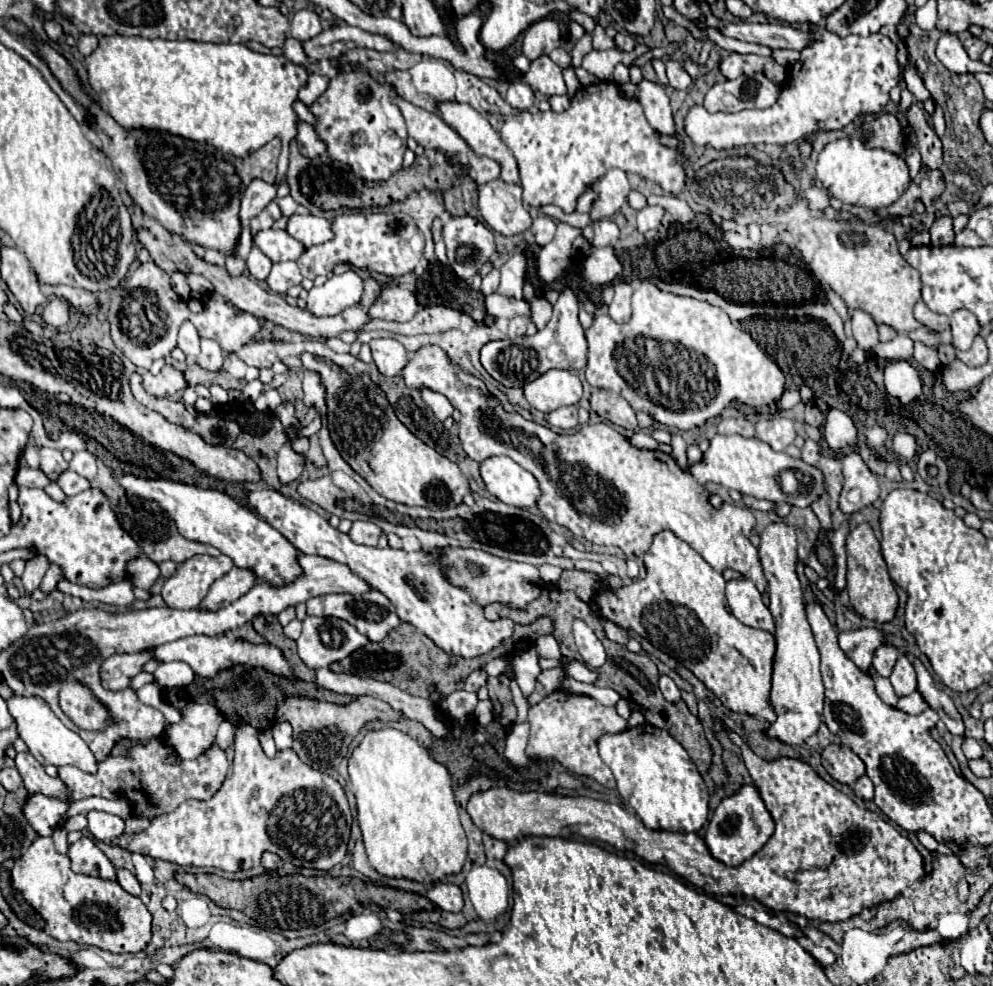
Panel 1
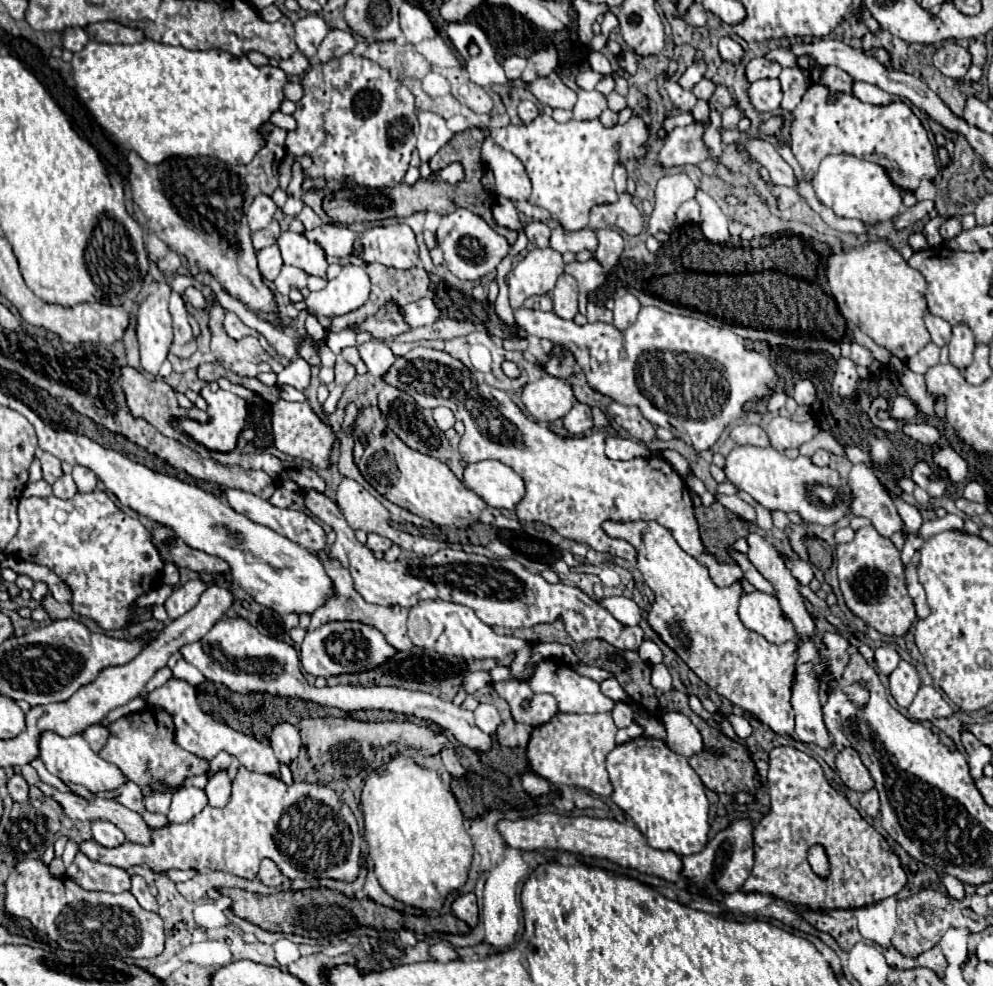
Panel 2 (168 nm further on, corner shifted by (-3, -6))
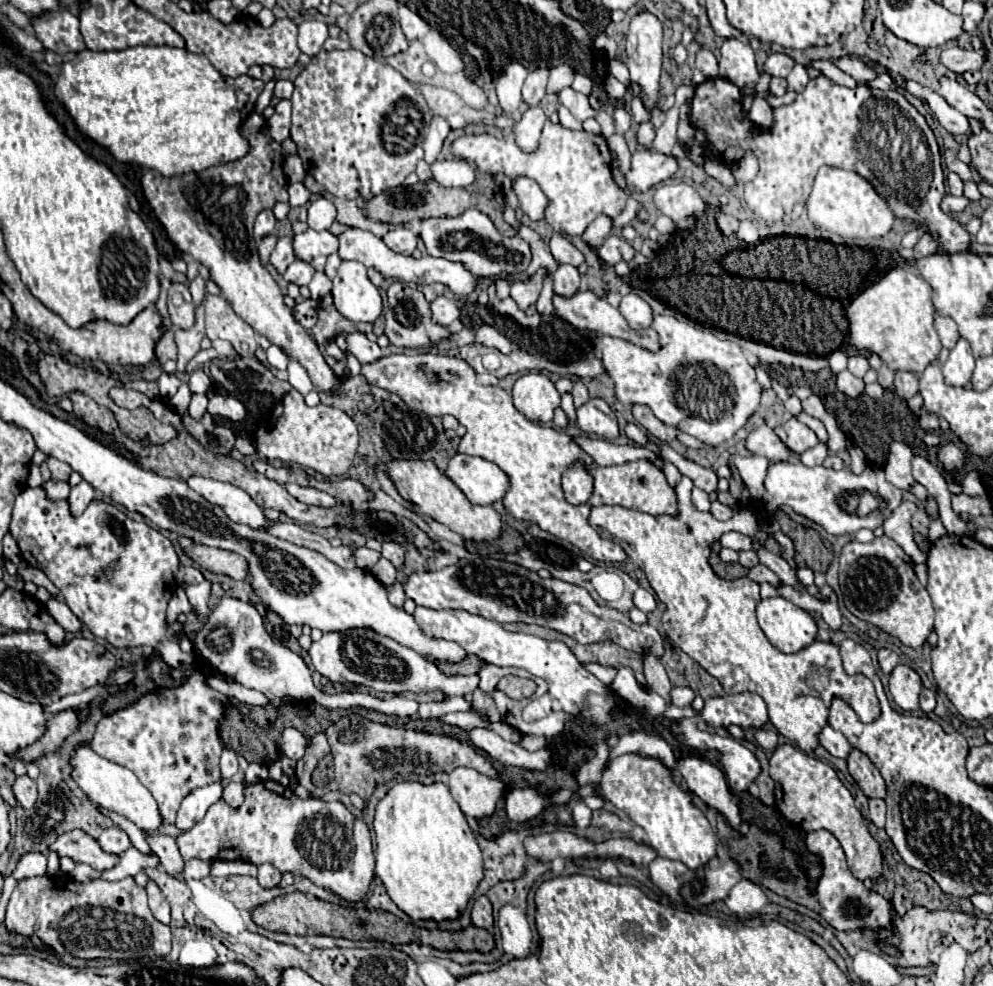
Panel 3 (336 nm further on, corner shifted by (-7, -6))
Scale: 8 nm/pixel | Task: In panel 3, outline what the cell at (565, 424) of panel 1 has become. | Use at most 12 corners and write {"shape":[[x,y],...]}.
{"shape":[[601,398],[577,408],[577,426],[607,440],[619,436],[617,418]]}

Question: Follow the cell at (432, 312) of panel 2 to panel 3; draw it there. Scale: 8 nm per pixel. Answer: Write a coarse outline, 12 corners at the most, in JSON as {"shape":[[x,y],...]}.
{"shape":[[445,296],[431,302],[431,318],[451,324],[459,308]]}

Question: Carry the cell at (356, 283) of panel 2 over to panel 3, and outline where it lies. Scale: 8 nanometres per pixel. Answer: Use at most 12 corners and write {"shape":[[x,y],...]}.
{"shape":[[341,262],[333,304],[353,322],[381,314],[379,290],[359,262]]}

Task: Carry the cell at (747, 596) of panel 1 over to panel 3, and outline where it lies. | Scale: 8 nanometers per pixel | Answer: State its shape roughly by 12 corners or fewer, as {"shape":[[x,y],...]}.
{"shape":[[781,596],[755,614],[767,640],[785,654],[817,636],[813,618]]}

